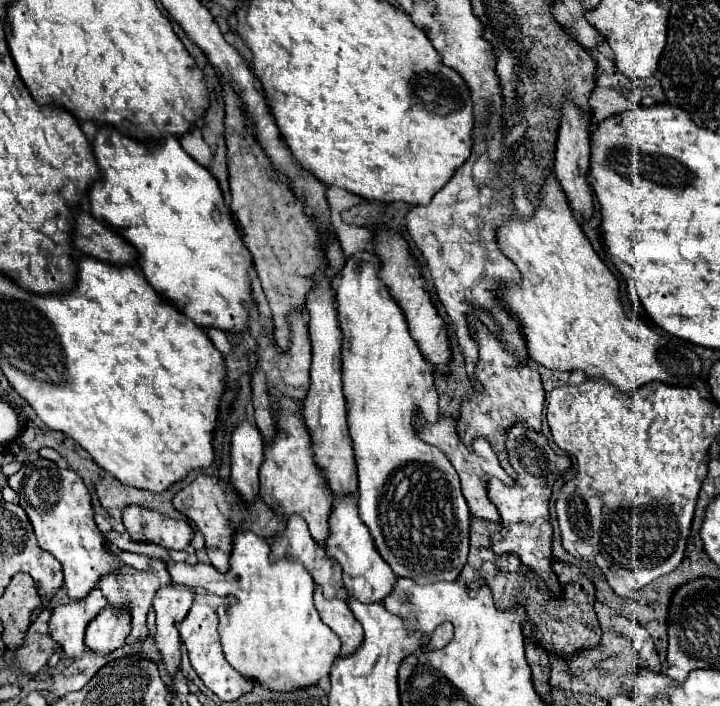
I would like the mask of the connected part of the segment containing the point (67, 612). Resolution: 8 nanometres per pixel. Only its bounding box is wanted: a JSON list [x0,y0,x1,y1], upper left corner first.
[50,588,106,658]

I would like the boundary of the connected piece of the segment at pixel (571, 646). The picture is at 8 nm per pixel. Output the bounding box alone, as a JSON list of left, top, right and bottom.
[460,546,600,656]

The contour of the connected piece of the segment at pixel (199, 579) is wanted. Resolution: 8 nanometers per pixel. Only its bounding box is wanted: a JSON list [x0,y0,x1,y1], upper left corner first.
[168,530,340,690]

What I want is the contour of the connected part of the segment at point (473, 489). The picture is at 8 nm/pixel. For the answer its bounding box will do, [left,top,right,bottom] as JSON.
[420,416,514,522]

